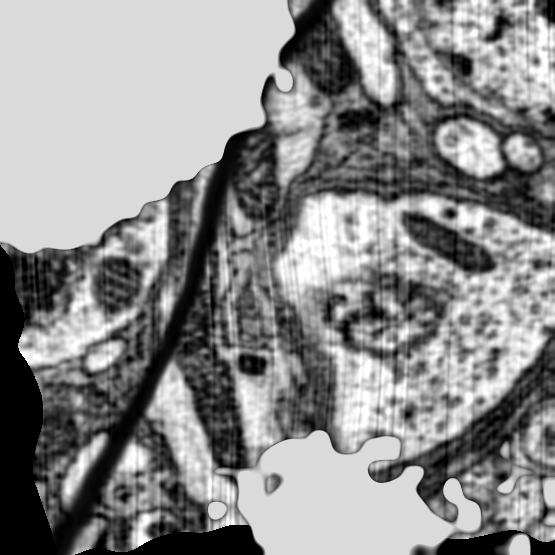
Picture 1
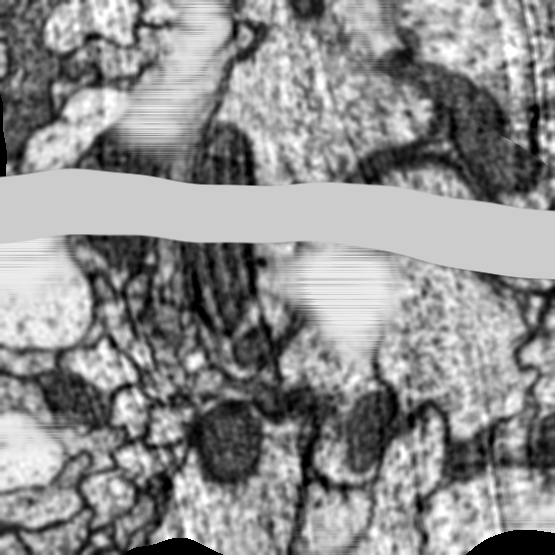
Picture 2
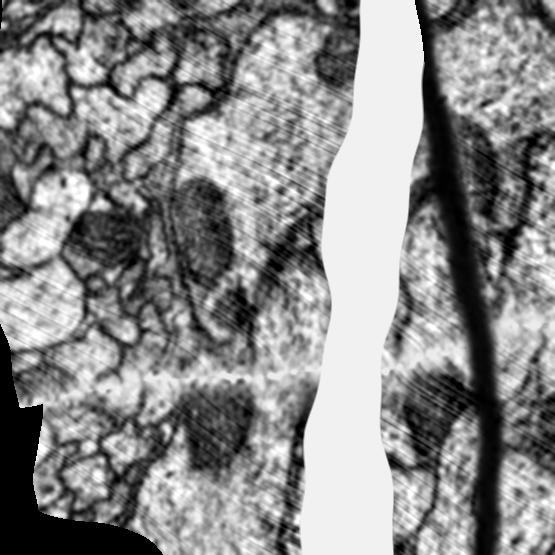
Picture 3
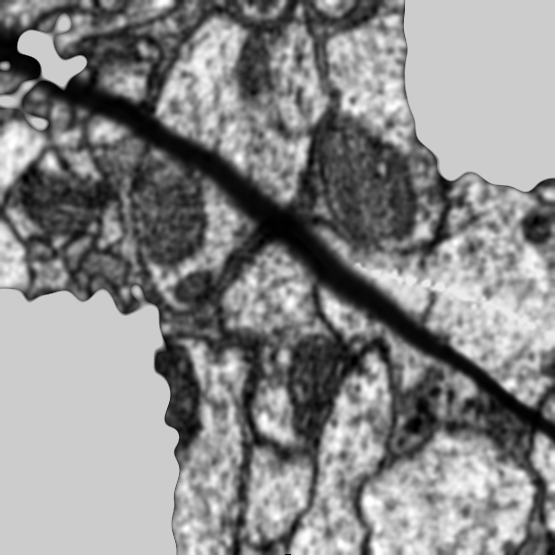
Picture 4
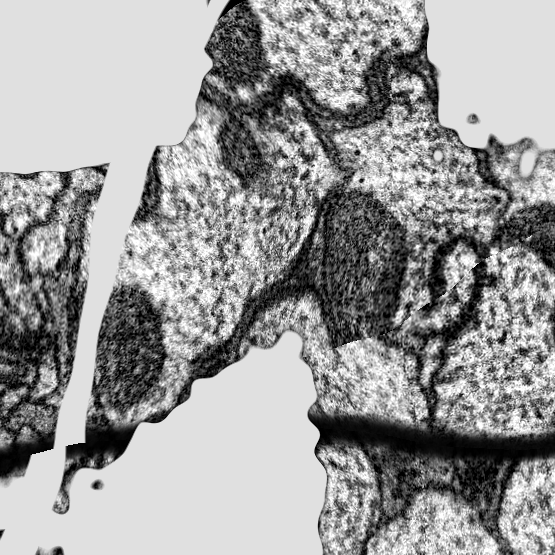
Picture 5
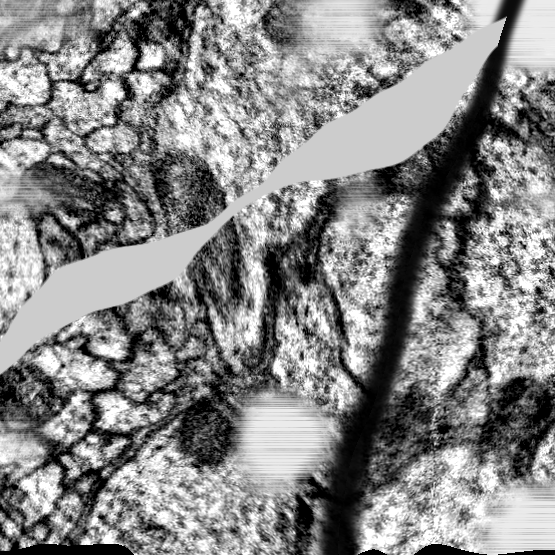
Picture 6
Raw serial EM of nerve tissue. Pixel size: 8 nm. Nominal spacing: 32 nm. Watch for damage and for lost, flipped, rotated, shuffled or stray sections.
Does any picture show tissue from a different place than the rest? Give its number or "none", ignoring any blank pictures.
1

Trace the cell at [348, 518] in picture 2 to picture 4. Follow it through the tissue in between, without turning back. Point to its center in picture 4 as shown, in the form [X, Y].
[274, 499]

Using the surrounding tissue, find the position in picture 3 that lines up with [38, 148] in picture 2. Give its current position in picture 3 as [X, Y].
[20, 240]

